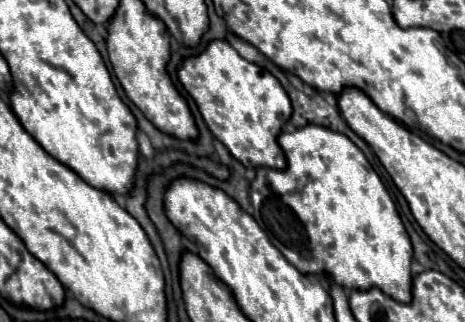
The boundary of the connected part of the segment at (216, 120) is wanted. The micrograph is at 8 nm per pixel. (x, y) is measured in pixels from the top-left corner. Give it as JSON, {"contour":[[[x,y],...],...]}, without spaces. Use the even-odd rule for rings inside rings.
{"contour":[[[214,40],[194,58],[184,60],[178,78],[198,104],[210,132],[246,168],[286,168],[286,156],[278,144],[284,122],[292,116],[292,104],[282,84],[264,68],[244,60],[226,40]]]}

